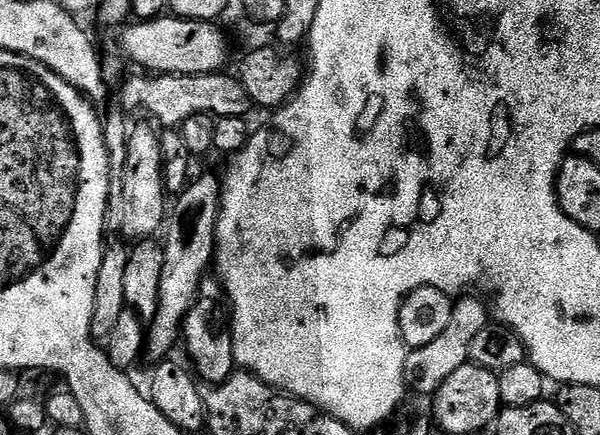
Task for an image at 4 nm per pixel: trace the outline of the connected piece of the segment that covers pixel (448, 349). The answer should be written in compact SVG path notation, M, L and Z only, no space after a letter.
M460 296L455 299L452 311L450 312L450 324L446 324L446 332L430 344L426 344L417 350L409 349L404 356L404 385L409 391L416 394L428 394L434 396L442 384L458 368L469 365L470 344L482 332L482 328L490 325L490 310L483 306L476 298Z

